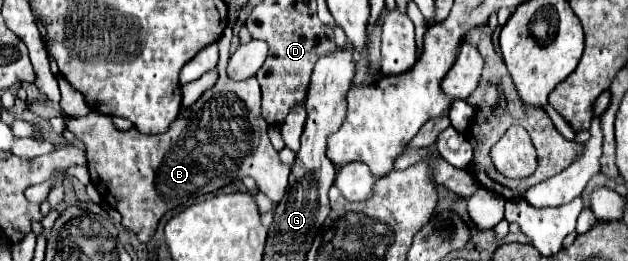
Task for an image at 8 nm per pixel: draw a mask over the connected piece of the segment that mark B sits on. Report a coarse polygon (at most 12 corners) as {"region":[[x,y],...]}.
{"region":[[219,80],[165,134],[65,122],[93,186],[141,242],[177,206],[251,176],[273,202],[289,166],[259,82]]}

